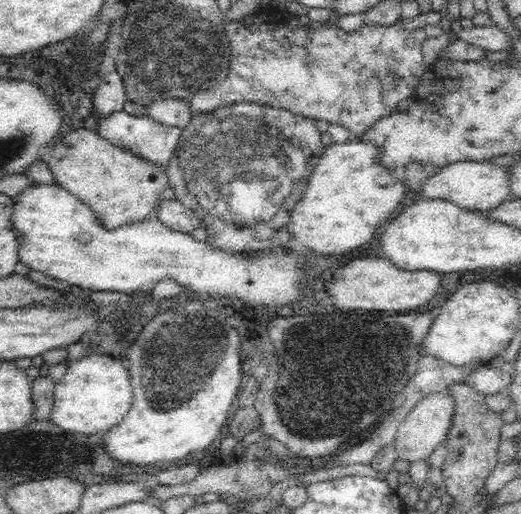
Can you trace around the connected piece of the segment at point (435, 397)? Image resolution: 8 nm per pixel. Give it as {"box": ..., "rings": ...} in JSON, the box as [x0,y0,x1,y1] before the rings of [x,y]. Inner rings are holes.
{"box":[392,386,457,462],"rings":[[[449,386],[424,393],[396,429],[392,445],[398,452],[399,458],[409,462],[428,459],[435,447],[445,442],[453,423],[455,409],[457,409],[457,400]]]}

